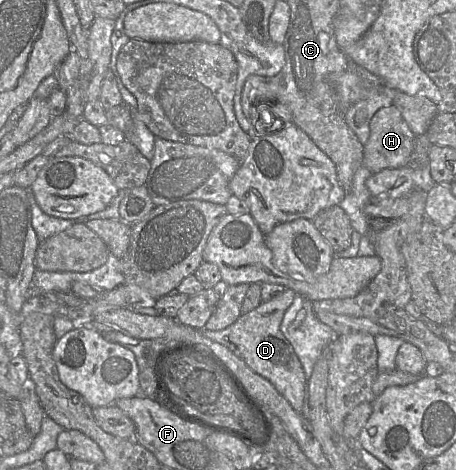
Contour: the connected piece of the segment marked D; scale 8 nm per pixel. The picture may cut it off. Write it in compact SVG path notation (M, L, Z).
M288 288L278 296L261 304L248 313L242 314L232 325L223 330L199 329L202 334L229 348L257 374L269 380L276 390L301 413L304 402L305 372L292 345L283 335L280 325L283 316L292 304L296 293Z

